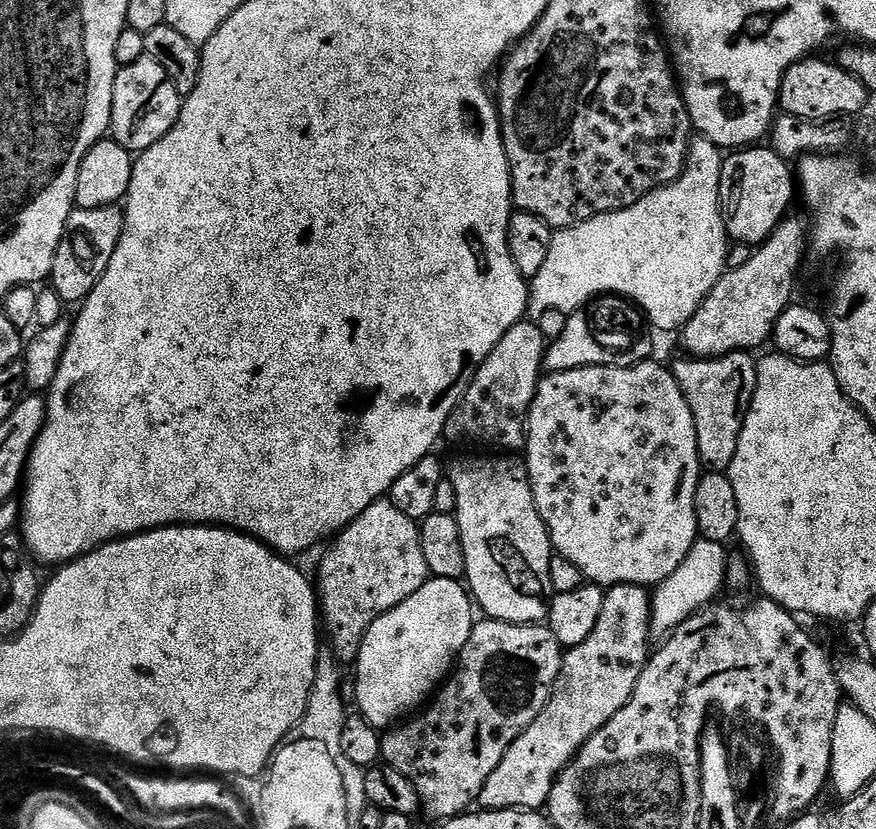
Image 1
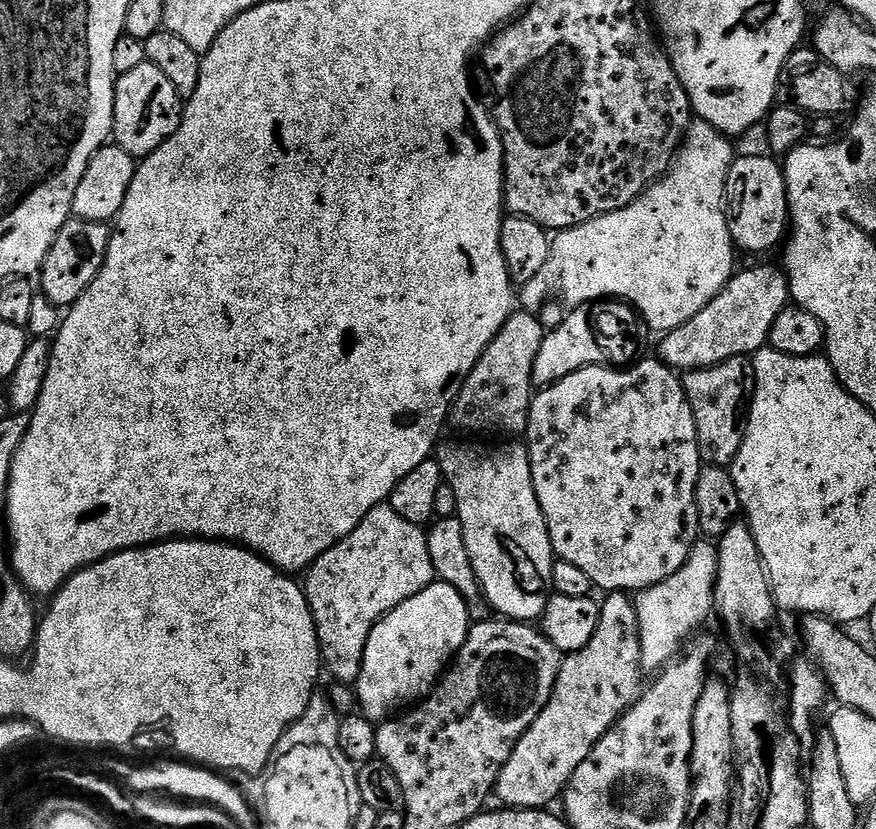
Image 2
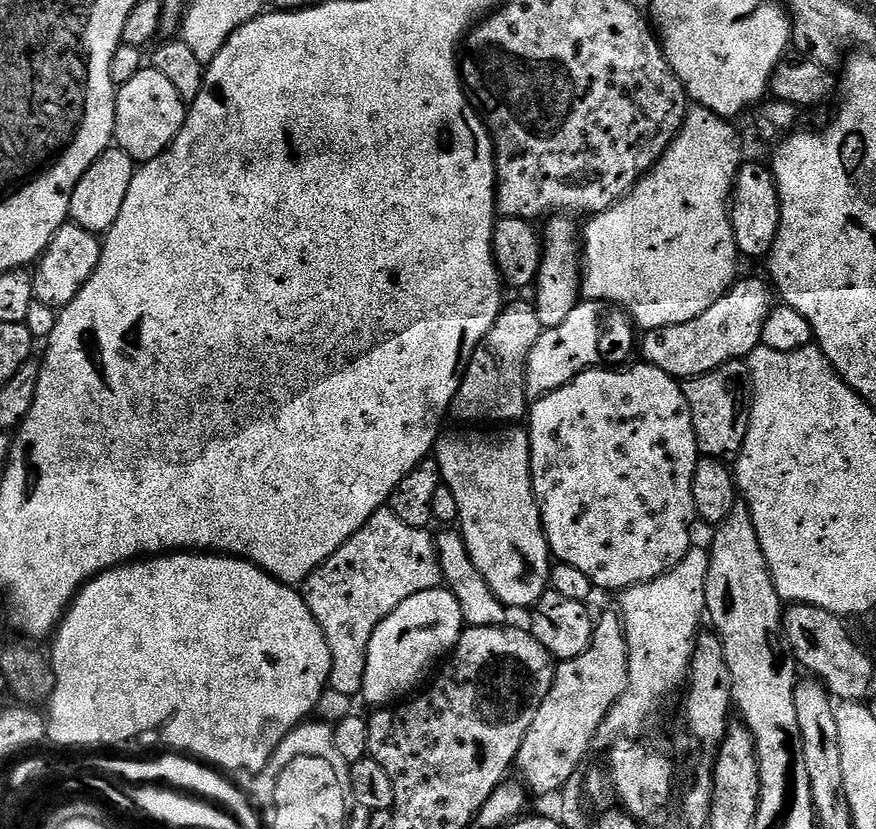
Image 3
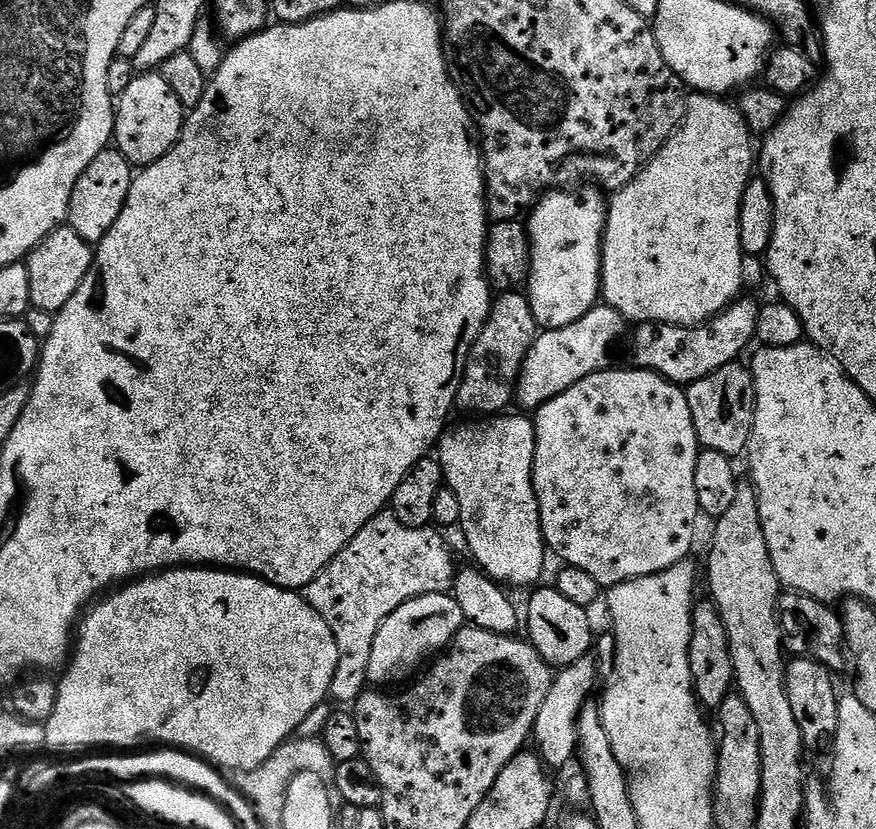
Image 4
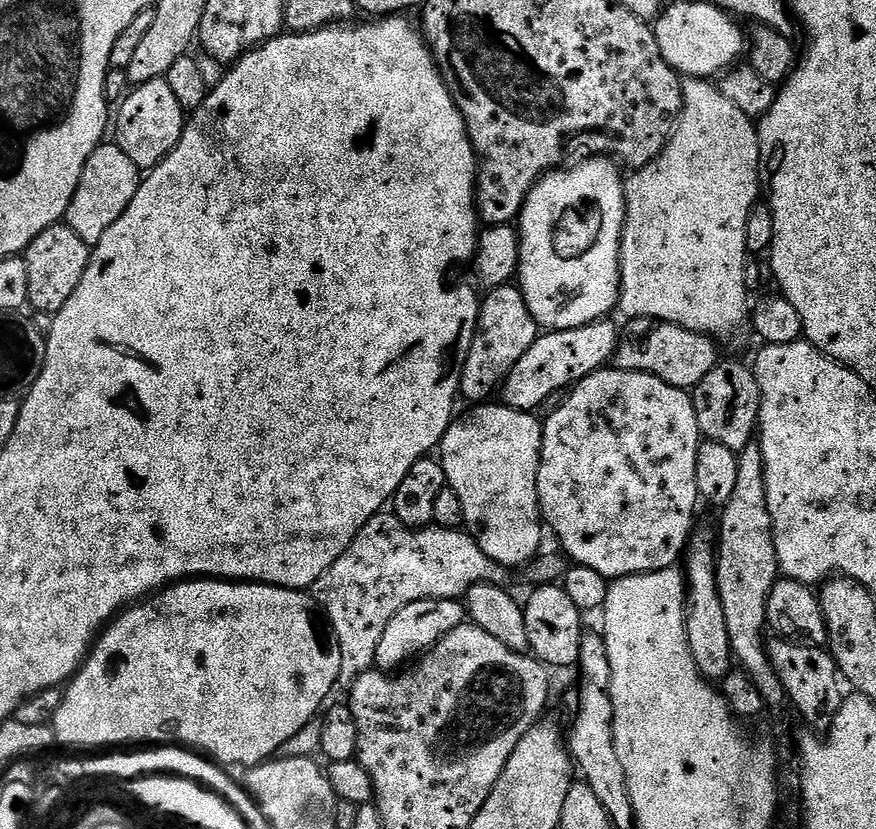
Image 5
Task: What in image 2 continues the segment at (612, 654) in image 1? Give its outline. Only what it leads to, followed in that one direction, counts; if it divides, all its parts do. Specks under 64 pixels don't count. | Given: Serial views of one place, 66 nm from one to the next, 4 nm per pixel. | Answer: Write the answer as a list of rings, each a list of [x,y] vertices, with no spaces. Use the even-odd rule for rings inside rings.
[[[609,593],[600,604],[600,617],[598,618],[598,630],[594,630],[594,638],[590,638],[590,642],[586,642],[586,646],[577,652],[567,653],[560,661],[560,673],[554,682],[554,690],[550,694],[550,698],[546,702],[546,706],[538,714],[538,718],[534,718],[534,722],[526,730],[526,734],[522,734],[522,738],[514,746],[514,750],[510,754],[510,758],[502,766],[500,776],[496,779],[494,789],[495,799],[500,799],[501,805],[507,806],[512,810],[522,808],[534,808],[537,810],[547,809],[548,804],[552,804],[561,799],[564,795],[564,789],[567,788],[570,778],[574,774],[574,770],[578,770],[578,766],[582,766],[582,762],[586,762],[586,758],[590,754],[590,750],[594,750],[594,746],[605,734],[616,724],[616,721],[628,711],[636,702],[637,696],[642,691],[642,683],[640,684],[640,672],[642,673],[642,665],[640,663],[640,627],[638,626],[638,614],[636,613],[636,605],[633,599],[625,593]]]

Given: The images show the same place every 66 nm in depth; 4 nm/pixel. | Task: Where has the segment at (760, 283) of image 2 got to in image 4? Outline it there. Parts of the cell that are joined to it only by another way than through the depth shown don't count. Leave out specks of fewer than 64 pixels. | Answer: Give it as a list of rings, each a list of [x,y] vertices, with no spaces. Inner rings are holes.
[[[737,298],[718,313],[707,324],[683,328],[681,324],[654,324],[644,322],[632,336],[632,356],[635,367],[646,368],[665,376],[673,384],[687,386],[714,374],[727,364],[735,364],[744,351],[749,351],[748,343],[756,340],[756,323],[761,310],[759,303]]]

